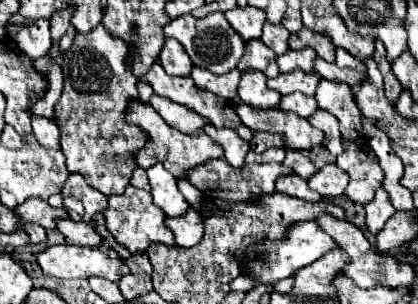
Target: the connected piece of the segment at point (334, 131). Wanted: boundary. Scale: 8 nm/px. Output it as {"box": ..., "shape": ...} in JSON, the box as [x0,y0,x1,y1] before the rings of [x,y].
{"box":[308,110,340,140],"shape":[[[316,110],[316,114],[312,114],[312,118],[308,118],[308,122],[314,128],[320,128],[326,134],[326,140],[330,138],[340,138],[340,130],[338,130],[338,120],[334,114],[326,112],[326,110]]]}

